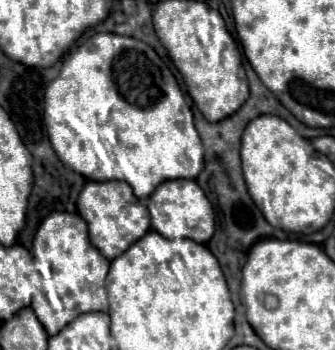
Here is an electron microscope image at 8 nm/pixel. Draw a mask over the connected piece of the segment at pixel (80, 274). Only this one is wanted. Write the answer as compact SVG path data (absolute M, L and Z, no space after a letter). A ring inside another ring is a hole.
M52 212L34 234L32 258L34 258L34 266L36 266L36 270L40 270L40 276L44 282L44 288L36 288L32 294L32 310L38 314L38 320L46 326L48 334L56 334L70 320L78 318L78 314L96 312L96 310L110 313L105 280L108 266L110 269L112 260L106 260L100 254L100 250L90 244L88 226L80 214ZM50 286L54 286L56 290L54 288L50 290Z

